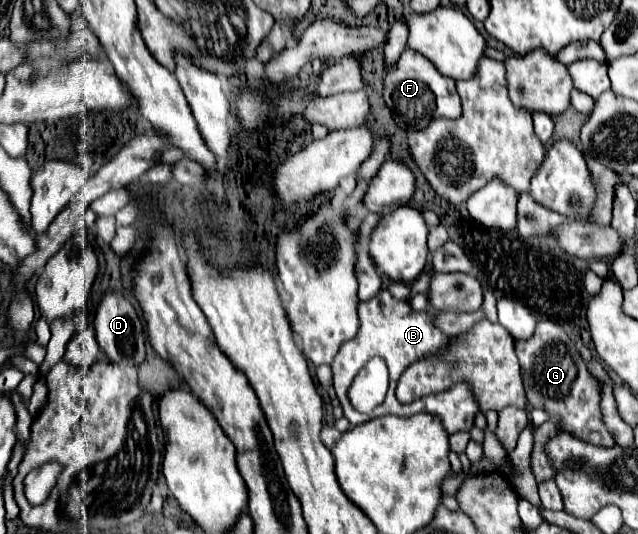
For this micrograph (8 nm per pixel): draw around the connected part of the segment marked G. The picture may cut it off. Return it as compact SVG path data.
M539 322L535 336L531 340L517 340L515 350L521 362L521 374L529 404L549 414L549 420L533 430L535 442L531 450L531 472L537 484L555 478L555 468L551 466L551 460L547 456L547 442L561 432L593 446L613 448L615 440L607 432L599 416L599 386L587 372L585 360L581 358L573 340L555 324Z

